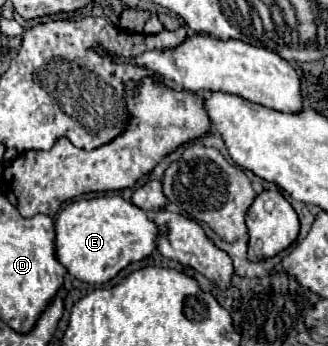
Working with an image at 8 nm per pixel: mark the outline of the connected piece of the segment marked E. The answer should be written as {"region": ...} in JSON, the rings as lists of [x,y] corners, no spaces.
{"region":[[[94,196],[68,204],[54,222],[54,252],[58,262],[78,280],[104,284],[130,262],[146,258],[154,248],[156,224],[136,204],[120,196]]]}

